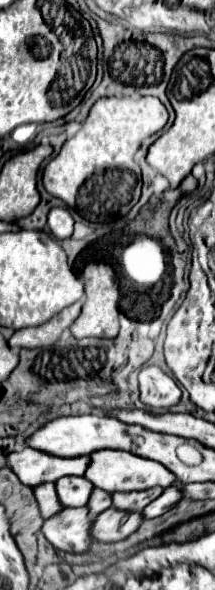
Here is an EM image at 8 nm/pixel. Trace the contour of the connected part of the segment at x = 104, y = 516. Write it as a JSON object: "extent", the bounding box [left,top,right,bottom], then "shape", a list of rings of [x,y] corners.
{"extent":[89,508,141,542],"shape":[[[109,508],[93,518],[89,536],[95,538],[97,542],[119,542],[127,538],[131,532],[135,532],[139,524],[141,524],[139,512]]]}

